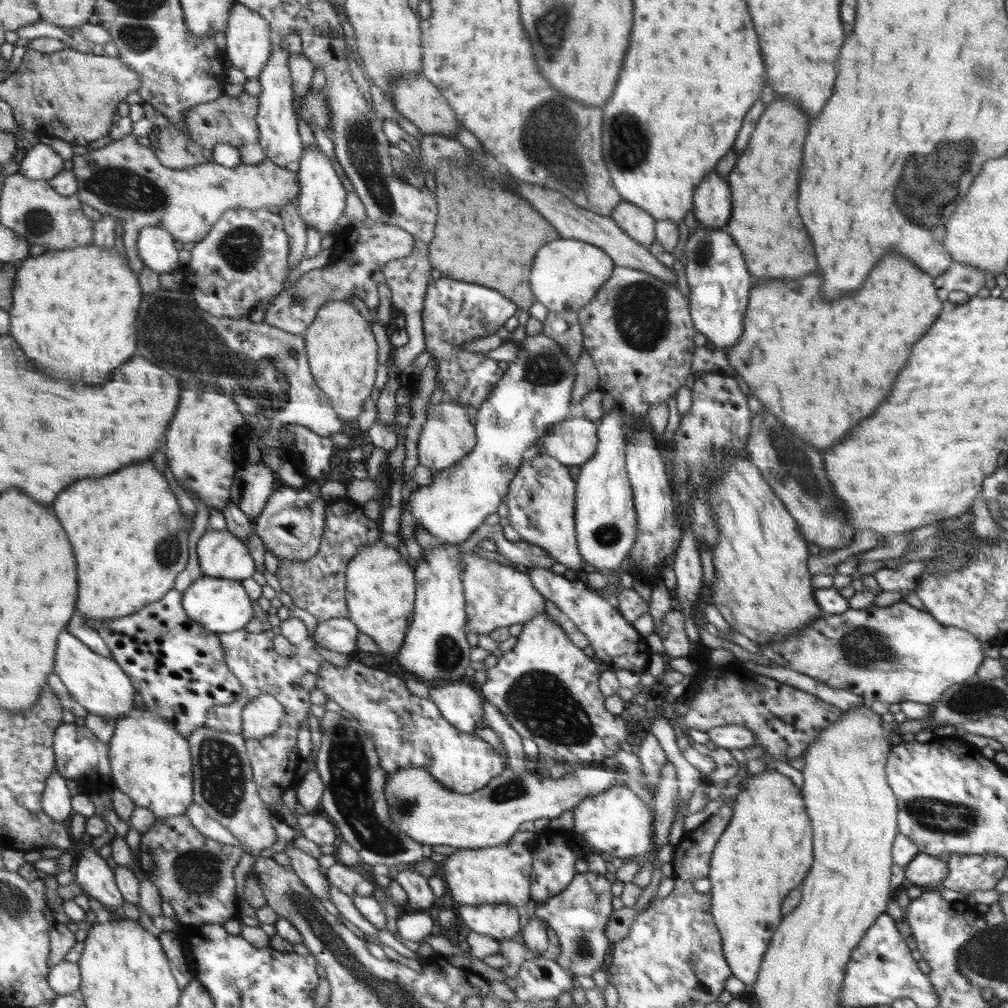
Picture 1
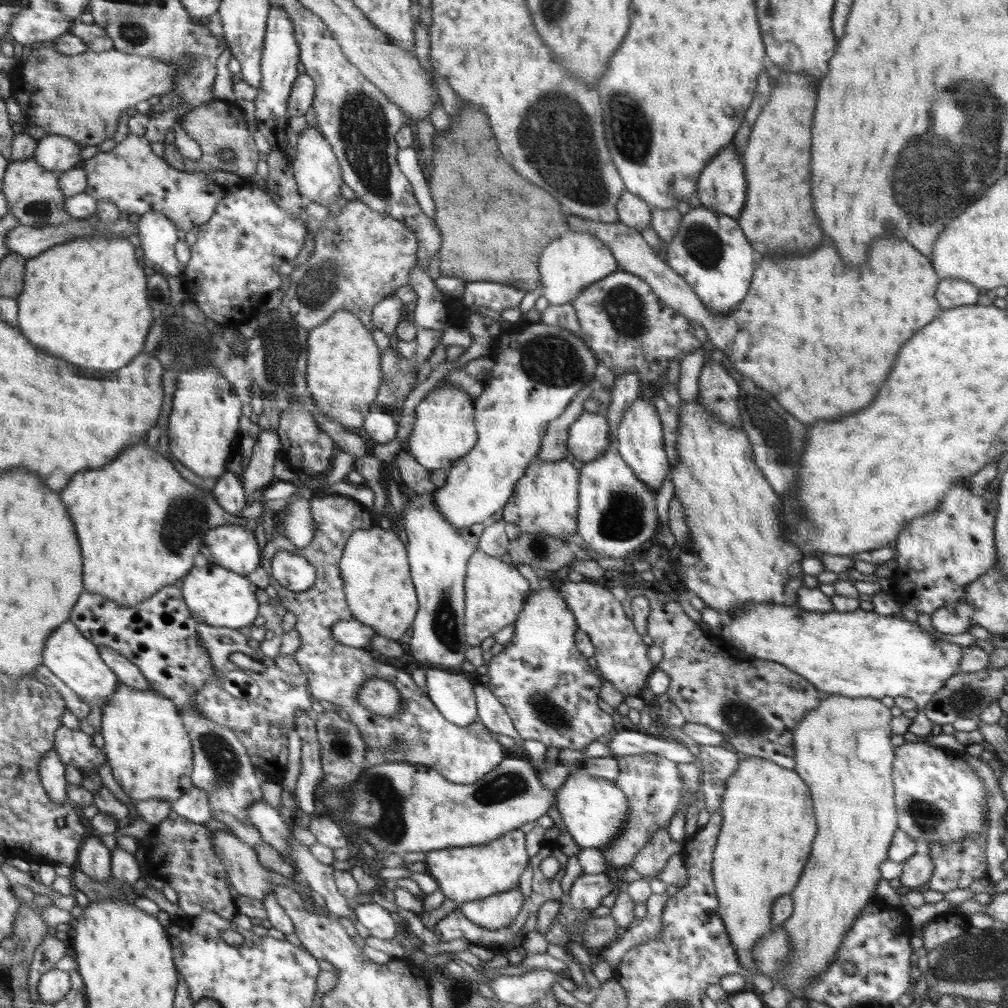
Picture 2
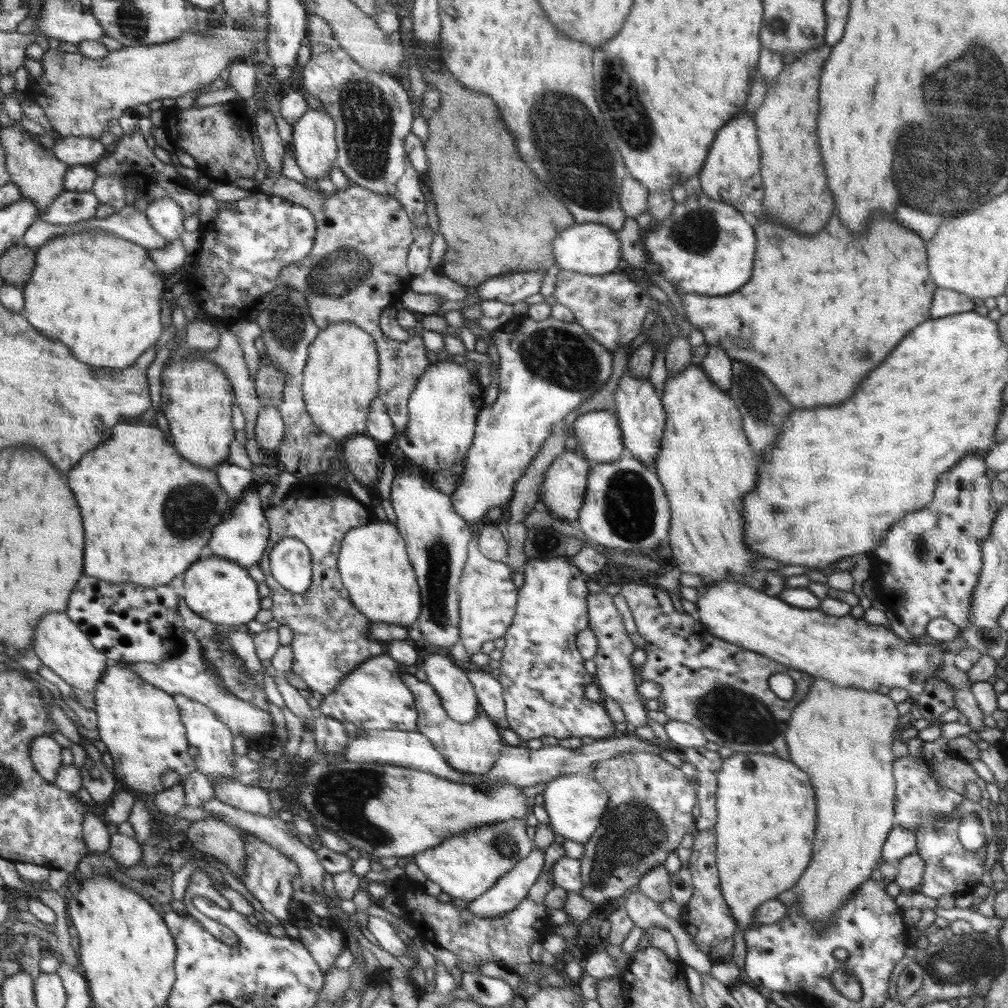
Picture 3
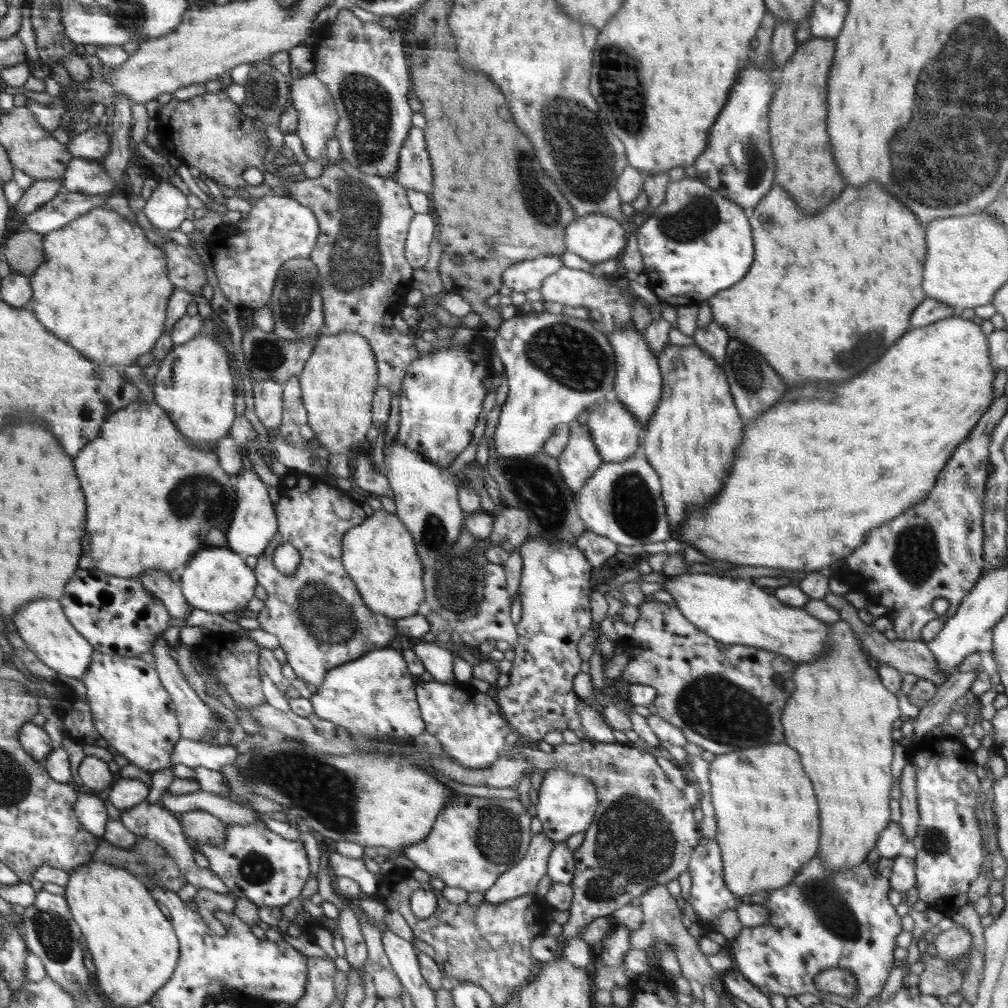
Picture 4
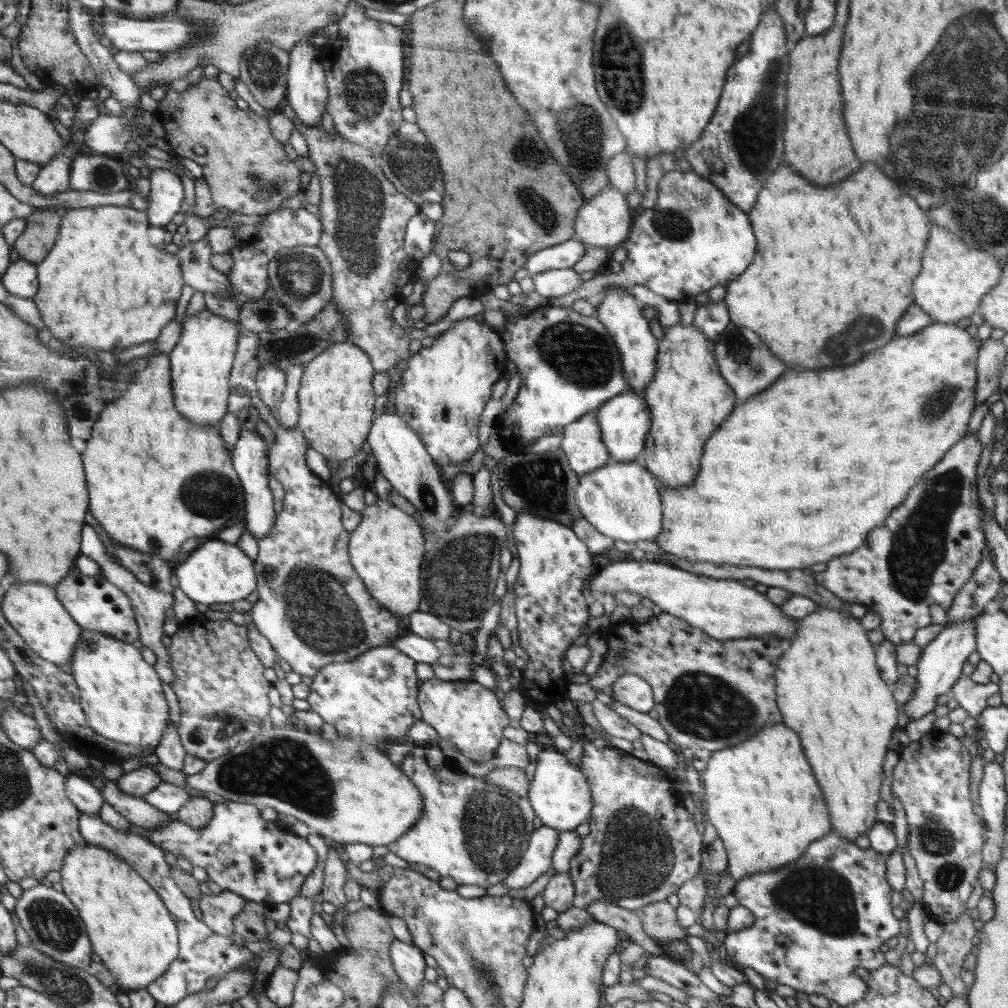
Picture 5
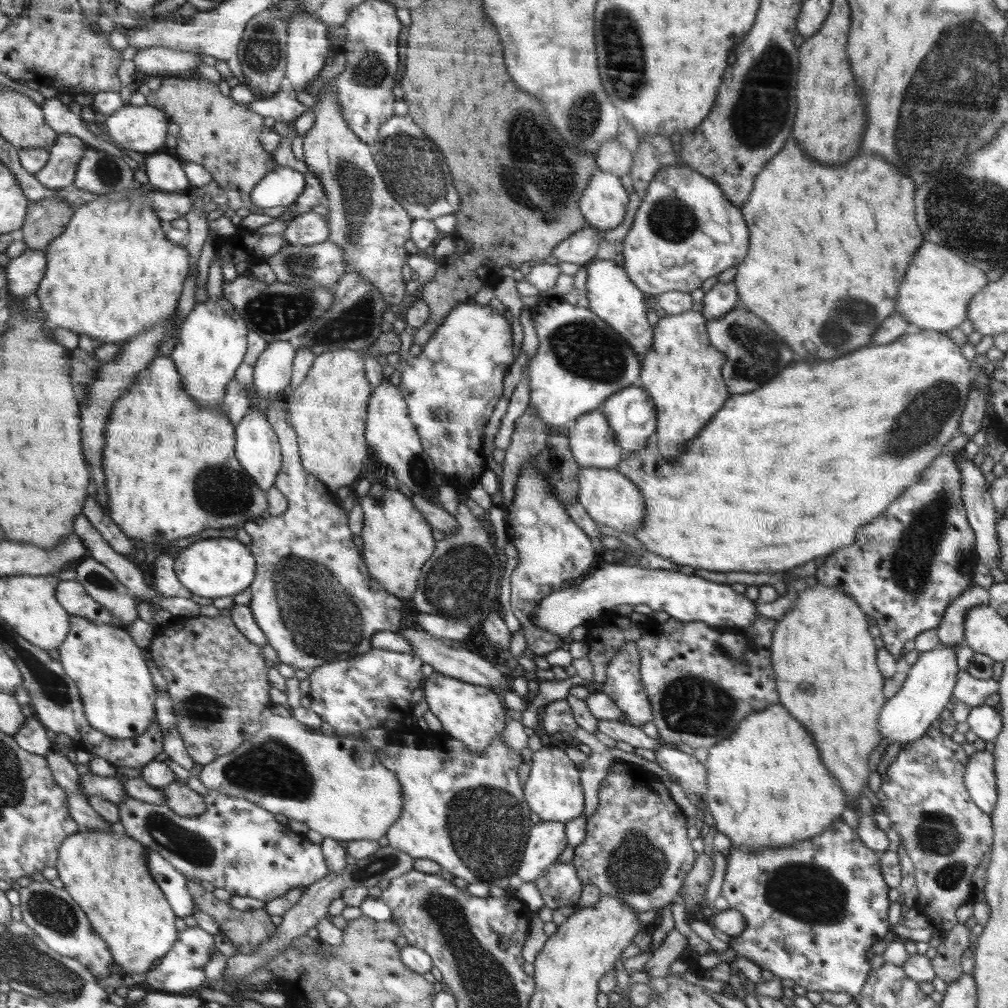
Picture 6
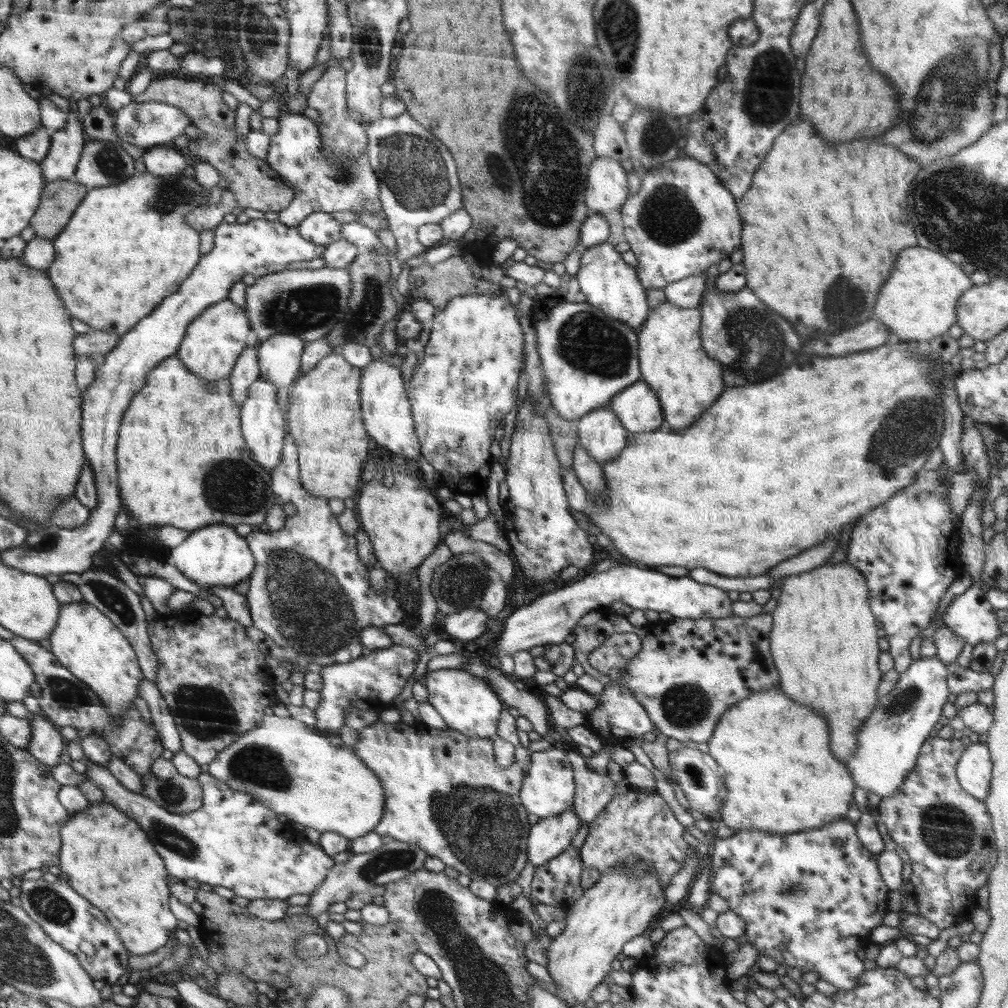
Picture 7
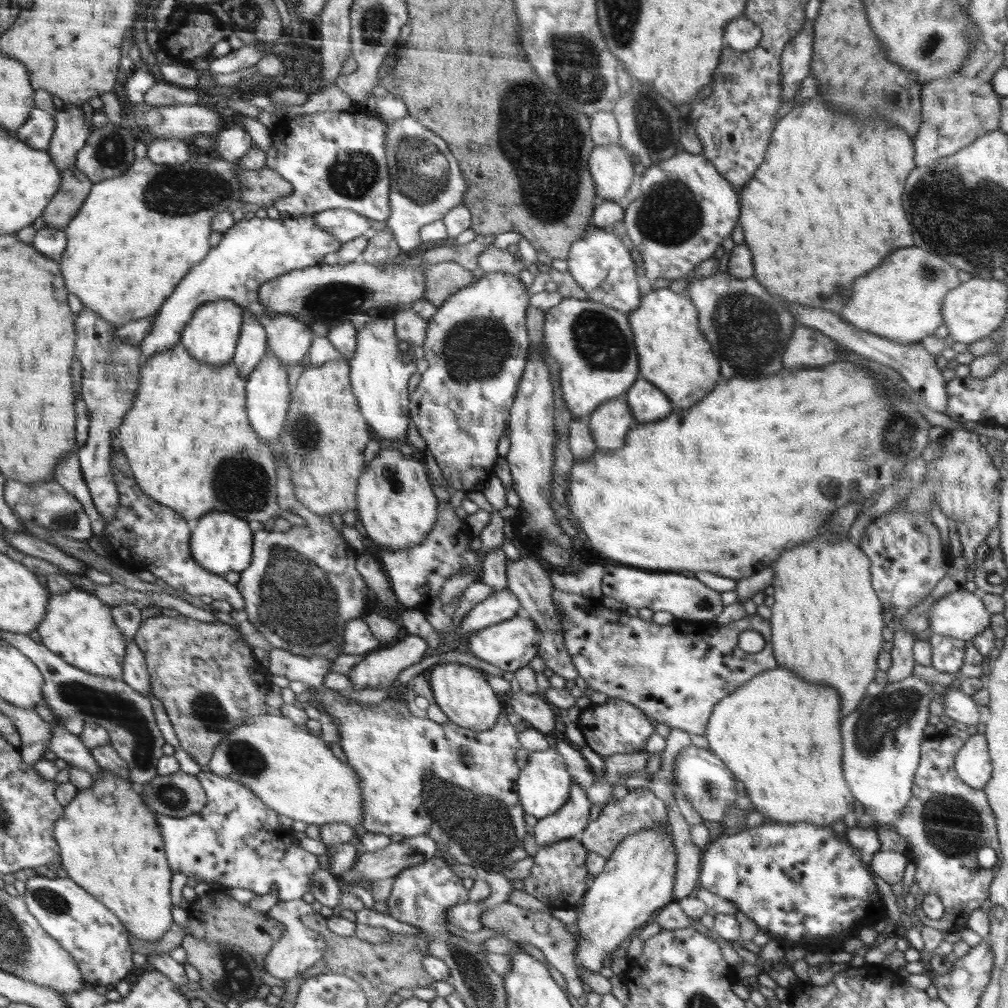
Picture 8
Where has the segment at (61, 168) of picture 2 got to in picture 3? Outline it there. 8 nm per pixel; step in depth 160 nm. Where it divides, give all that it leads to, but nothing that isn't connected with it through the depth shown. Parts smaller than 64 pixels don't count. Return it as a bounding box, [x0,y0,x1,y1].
[51,135,105,166]

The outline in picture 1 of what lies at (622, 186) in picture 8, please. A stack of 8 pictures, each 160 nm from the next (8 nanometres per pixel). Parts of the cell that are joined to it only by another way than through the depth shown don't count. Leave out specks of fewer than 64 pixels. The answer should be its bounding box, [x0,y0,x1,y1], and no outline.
[533,238,616,313]

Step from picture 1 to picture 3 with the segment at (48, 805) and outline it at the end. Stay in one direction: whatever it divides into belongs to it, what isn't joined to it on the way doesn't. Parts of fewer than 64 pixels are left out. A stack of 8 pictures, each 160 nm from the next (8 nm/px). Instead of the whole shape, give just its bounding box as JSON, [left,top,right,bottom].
[30,735,61,785]

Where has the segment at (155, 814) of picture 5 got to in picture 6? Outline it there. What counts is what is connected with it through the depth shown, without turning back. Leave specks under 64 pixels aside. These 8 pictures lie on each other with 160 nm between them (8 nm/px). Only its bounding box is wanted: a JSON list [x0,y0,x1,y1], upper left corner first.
[78,772,129,805]

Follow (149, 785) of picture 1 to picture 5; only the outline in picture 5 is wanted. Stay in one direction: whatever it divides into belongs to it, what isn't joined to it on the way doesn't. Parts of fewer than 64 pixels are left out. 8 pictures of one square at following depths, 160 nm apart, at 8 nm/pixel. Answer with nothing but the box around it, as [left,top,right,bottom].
[70,628,168,752]

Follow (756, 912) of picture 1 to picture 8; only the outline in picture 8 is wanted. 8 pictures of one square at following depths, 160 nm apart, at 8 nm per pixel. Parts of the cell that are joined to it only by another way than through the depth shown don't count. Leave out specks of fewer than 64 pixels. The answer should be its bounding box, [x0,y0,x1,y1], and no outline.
[704,666,855,827]

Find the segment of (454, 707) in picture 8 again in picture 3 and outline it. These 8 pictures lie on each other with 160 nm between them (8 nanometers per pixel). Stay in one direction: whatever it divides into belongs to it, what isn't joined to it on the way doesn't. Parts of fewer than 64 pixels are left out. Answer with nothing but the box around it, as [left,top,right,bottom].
[402,675,503,776]

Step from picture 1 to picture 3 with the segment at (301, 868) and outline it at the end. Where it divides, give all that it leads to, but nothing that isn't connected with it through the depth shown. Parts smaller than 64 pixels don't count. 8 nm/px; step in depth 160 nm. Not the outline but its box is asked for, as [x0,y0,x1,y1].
[212,777,275,817]

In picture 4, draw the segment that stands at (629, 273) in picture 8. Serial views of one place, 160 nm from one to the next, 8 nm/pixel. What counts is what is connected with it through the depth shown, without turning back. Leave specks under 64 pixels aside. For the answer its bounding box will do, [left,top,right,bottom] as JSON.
[610,326,664,425]

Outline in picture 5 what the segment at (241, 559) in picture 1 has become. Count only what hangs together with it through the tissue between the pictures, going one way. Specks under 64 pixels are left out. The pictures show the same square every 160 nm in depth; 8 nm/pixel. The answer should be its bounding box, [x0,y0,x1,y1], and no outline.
[231,424,277,541]

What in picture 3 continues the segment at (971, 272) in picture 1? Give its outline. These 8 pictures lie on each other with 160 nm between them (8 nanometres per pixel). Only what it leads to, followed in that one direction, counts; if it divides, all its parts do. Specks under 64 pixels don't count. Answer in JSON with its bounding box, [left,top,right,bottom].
[930,287,975,320]

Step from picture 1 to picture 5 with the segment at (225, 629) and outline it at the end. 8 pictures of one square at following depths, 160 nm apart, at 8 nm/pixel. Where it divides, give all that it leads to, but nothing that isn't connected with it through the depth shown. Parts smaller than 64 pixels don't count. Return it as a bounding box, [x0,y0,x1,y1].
[174,538,257,605]

